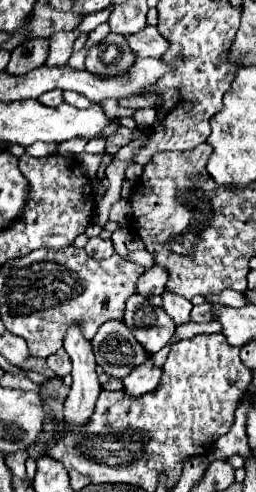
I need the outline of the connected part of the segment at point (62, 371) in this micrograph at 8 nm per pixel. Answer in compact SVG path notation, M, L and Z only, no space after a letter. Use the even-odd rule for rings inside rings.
M61 348L55 354L51 354L51 358L47 358L47 366L59 376L65 378L67 374L71 374L71 362L67 358L67 352Z

